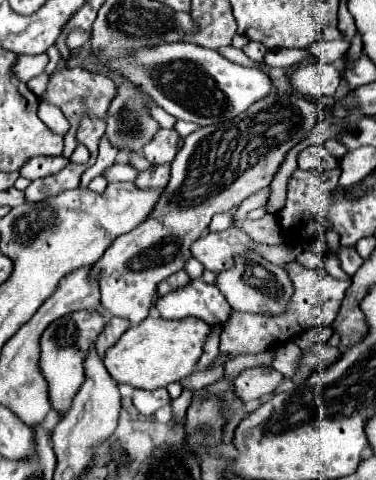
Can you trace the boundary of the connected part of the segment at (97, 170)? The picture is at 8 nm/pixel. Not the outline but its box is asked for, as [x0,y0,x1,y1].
[80,136,117,187]

